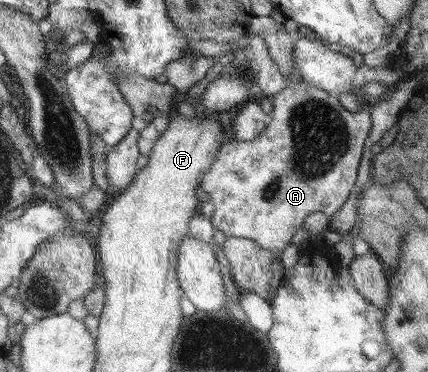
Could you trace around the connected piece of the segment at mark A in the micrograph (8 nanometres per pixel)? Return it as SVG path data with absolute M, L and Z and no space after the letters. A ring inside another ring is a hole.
M253 16L250 32L265 39L268 54L280 73L289 78L291 83L270 97L273 101L273 113L267 128L252 141L231 140L219 148L211 169L202 176L200 186L209 193L210 202L215 206L215 214L210 221L216 229L222 231L226 237L256 241L256 244L273 250L276 257L279 257L282 249L288 246L291 237L310 214L323 213L332 220L341 210L357 183L357 168L365 139L370 136L373 119L369 103L361 111L350 113L331 93L313 87L306 80L297 83L302 78L298 77L297 70L293 70L295 36L288 33L282 23L271 16Z

